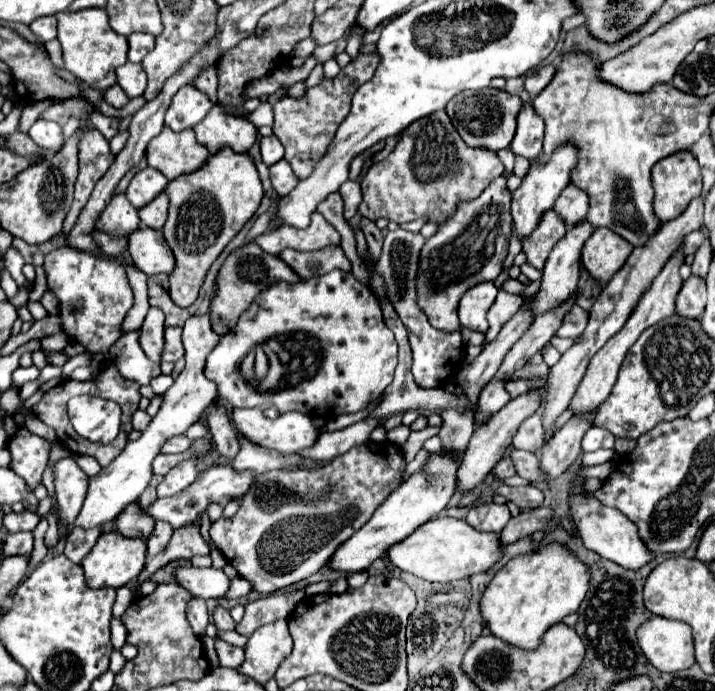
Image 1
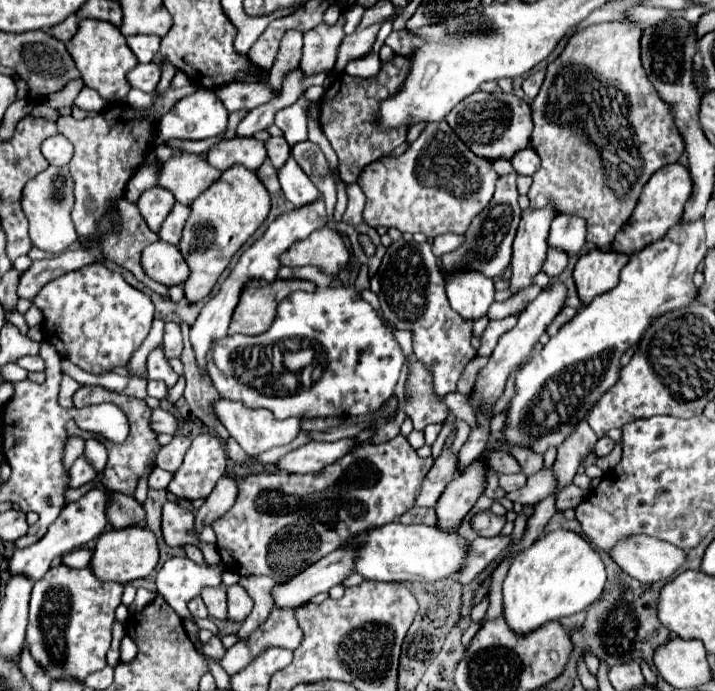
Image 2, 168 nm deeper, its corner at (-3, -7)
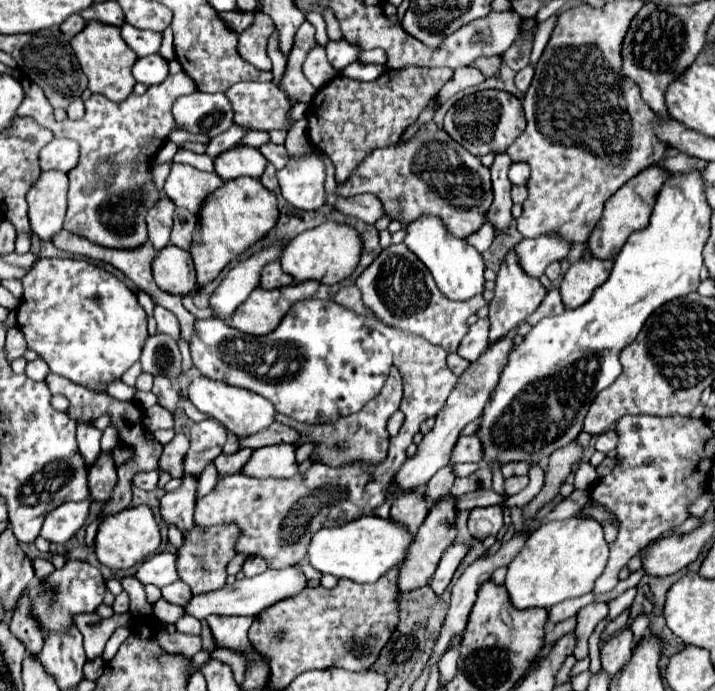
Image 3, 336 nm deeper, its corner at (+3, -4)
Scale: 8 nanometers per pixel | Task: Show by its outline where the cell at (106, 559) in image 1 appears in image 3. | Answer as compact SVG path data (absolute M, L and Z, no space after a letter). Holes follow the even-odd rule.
M148 506L138 508L126 508L118 514L106 516L104 522L98 528L96 540L94 540L94 552L100 564L112 568L112 570L124 570L132 568L134 564L146 560L150 554L154 554L160 548L160 530L154 520L154 514Z

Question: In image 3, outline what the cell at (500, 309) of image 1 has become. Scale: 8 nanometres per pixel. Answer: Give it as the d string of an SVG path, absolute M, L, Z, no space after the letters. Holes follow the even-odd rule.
M478 320L464 336L464 340L458 348L458 354L470 362L478 360L484 354L484 350L488 348L488 332L490 332L490 322Z

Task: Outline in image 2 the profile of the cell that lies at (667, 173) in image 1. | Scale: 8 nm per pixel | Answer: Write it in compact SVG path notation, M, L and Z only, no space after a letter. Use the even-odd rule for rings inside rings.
M674 163L674 165L666 165L662 169L658 169L650 181L646 183L636 209L632 211L626 227L622 227L616 233L616 239L612 243L612 249L618 253L626 253L632 255L634 251L640 251L646 243L654 243L658 241L674 223L678 223L682 219L684 213L684 203L688 201L692 191L692 183L690 183L690 175L686 171L684 165Z

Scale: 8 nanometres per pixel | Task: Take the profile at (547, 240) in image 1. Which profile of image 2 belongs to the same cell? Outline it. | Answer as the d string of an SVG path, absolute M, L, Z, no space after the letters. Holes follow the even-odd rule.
M548 251L542 271L550 277L558 277L566 269L566 265L568 265L568 255L562 255L562 251Z

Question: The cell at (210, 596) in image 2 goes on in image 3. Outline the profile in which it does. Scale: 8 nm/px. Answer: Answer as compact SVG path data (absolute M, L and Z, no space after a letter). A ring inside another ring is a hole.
M222 524L214 528L194 528L188 532L184 546L178 550L178 576L190 586L194 594L214 592L226 584L226 564L236 556L234 544L238 538L238 528L234 524Z

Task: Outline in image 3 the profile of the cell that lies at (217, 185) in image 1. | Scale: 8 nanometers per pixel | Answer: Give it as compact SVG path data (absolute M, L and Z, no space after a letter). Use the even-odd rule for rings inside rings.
M236 178L228 180L222 188L212 192L208 200L204 200L204 208L198 212L198 238L192 238L192 248L188 248L194 268L198 286L212 282L222 268L242 254L248 246L260 240L278 220L278 206L276 196L268 192L260 180L256 178Z

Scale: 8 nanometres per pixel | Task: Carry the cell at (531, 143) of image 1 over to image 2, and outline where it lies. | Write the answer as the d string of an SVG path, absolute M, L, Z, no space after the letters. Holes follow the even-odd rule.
M526 147L524 151L520 151L520 155L514 155L512 167L518 175L534 175L534 171L540 167L540 159L532 147Z

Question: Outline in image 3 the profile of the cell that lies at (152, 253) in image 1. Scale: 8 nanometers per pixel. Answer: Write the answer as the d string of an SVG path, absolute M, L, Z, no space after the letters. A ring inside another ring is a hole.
M172 244L156 252L152 260L152 276L156 284L170 294L184 296L196 290L196 276L190 254Z

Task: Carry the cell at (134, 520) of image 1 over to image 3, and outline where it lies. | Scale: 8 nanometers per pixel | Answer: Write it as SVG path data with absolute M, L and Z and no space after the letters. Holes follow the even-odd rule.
M102 452L100 458L90 466L88 470L88 488L90 488L90 498L94 502L106 504L116 488L116 466L110 458L110 452Z

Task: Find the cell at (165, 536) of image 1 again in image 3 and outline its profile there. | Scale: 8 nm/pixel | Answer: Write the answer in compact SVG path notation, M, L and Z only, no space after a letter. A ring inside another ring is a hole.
M184 476L182 486L174 492L166 492L160 500L162 520L176 526L180 532L190 532L194 528L194 504L196 504L198 478Z

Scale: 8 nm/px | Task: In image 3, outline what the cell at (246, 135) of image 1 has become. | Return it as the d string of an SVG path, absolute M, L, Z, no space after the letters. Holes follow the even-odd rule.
M238 144L214 158L214 170L222 176L222 180L232 180L238 176L254 176L260 178L266 168L266 158L258 148L250 148Z

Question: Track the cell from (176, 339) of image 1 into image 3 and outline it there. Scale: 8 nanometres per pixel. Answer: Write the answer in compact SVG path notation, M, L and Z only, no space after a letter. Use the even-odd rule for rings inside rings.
M156 306L154 318L156 318L156 322L158 322L158 332L160 332L160 334L168 334L168 336L172 336L174 340L180 338L178 320L176 320L176 316L174 316L172 312L168 312L168 310L162 308L162 306Z

